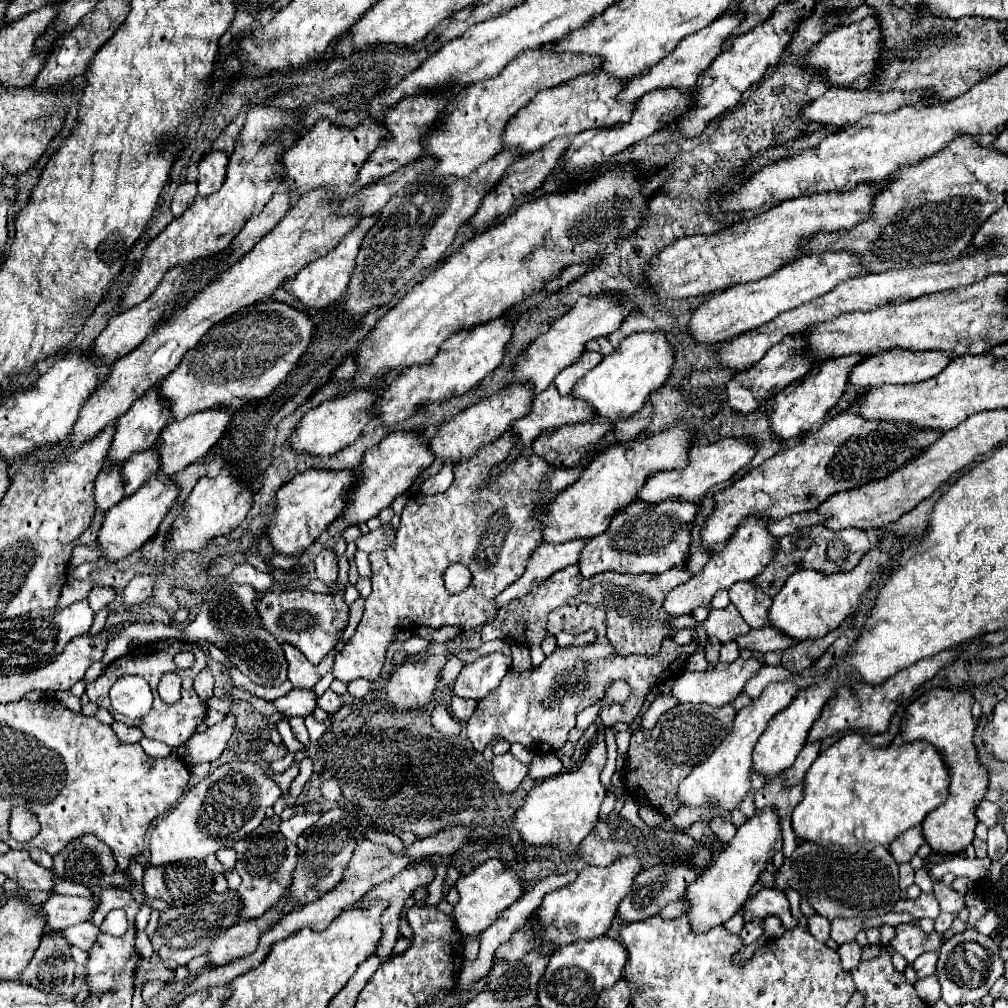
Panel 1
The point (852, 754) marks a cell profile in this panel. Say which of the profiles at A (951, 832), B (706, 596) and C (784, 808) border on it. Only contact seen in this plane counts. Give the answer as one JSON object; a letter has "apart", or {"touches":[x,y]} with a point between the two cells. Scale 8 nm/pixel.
{"A":{"touches":[944,765]},"B":"apart","C":{"touches":[792,812]}}

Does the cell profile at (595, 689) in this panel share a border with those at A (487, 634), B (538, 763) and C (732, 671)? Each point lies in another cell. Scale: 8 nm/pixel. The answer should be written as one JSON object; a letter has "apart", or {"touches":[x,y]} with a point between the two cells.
{"A":{"touches":[633,653]},"B":{"touches":[546,751]},"C":{"touches":[678,674]}}

